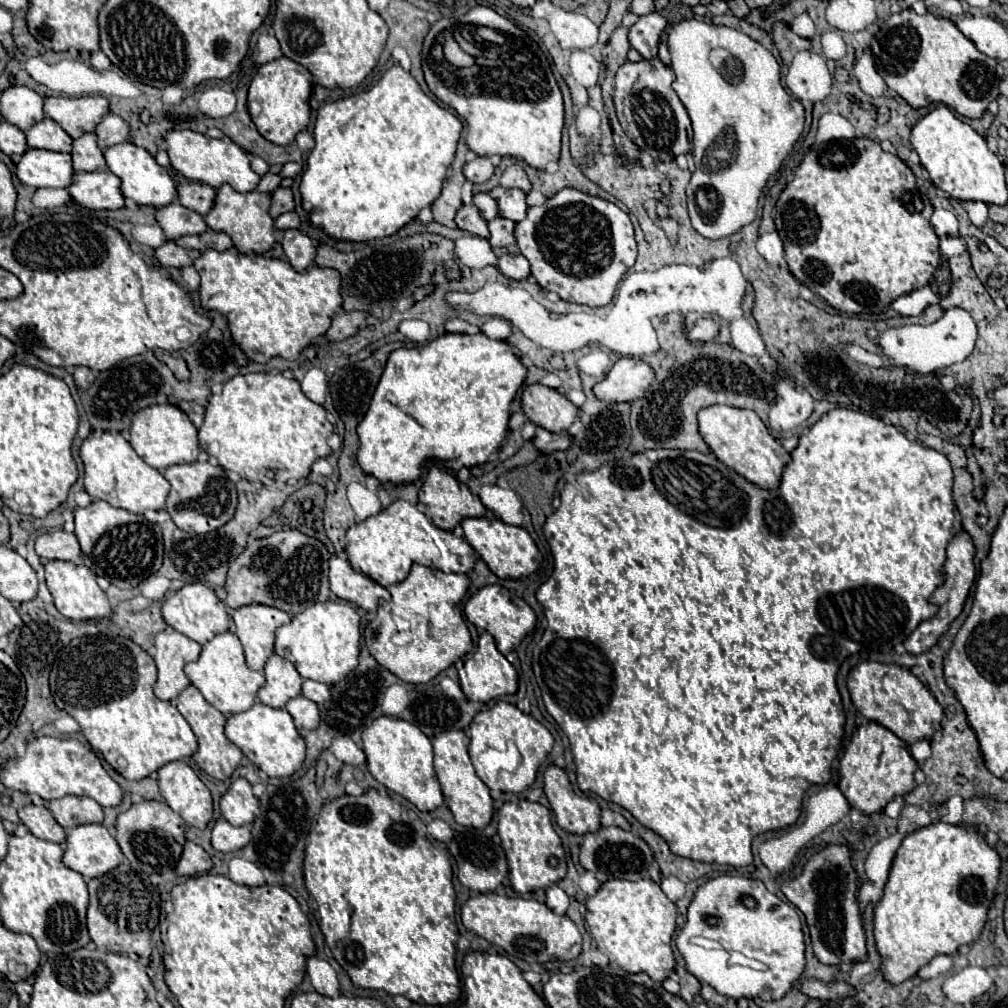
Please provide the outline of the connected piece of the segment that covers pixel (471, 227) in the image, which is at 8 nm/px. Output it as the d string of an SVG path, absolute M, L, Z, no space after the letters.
M463 206L459 212L457 212L457 218L455 218L457 226L461 230L467 230L475 236L481 236L481 238L489 238L489 230L487 230L487 222L481 218L479 210L475 206Z

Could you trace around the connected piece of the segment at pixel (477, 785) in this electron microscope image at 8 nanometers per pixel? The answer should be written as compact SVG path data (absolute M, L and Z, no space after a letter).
M449 730L441 734L433 742L435 772L441 784L445 802L455 816L455 822L461 826L469 826L469 828L485 828L493 818L493 800L489 796L489 788L479 780L479 776L473 770L471 758L467 754L467 746L469 746L469 738L461 730Z

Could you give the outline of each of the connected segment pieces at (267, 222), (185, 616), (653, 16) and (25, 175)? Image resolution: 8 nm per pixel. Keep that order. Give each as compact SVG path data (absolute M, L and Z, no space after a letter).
M223 184L221 188L217 188L215 208L211 208L211 212L205 216L205 220L211 230L227 232L231 236L235 248L239 248L239 252L265 254L267 250L271 250L275 246L275 234L273 234L275 220L269 216L269 206L271 206L271 192L263 194L263 192L253 190L253 192L241 194L241 192L233 190L229 184Z
M187 584L183 586L181 590L169 594L165 600L163 600L163 618L165 622L175 628L177 632L185 634L187 638L199 642L199 644L205 644L209 642L213 636L217 634L223 634L229 630L229 616L227 616L227 606L215 596L215 592L205 586L205 584Z
M651 12L647 16L641 16L629 28L629 42L643 56L643 60L653 60L657 56L659 38L665 26L667 26L665 16L661 16L659 12Z
M29 148L17 162L17 178L35 188L67 188L73 178L71 154Z

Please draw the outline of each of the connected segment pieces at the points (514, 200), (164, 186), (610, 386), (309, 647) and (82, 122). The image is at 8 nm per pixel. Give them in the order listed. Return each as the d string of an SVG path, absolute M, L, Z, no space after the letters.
M509 188L499 200L499 210L501 210L501 216L513 220L513 222L521 222L525 216L527 216L527 194L519 188Z
M131 142L117 144L117 146L111 146L105 150L105 160L107 160L109 170L121 178L121 182L123 182L121 190L123 190L125 198L131 198L137 204L155 206L155 208L167 206L177 200L177 184L175 184L169 168L159 166L155 162L153 154L149 154L145 148L139 148Z
M619 358L593 392L605 402L633 402L645 396L653 378L655 370L651 364L639 358Z
M343 600L313 604L275 632L275 652L293 662L303 678L333 686L347 678L359 664L361 616L349 602Z
M105 96L45 98L45 116L61 124L61 128L71 138L79 138L85 132L93 132L107 112L109 100Z

